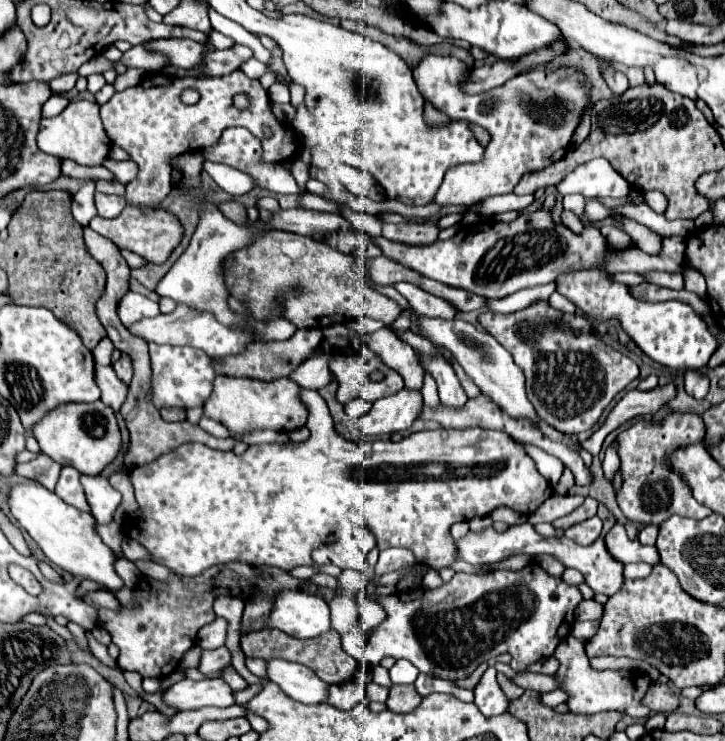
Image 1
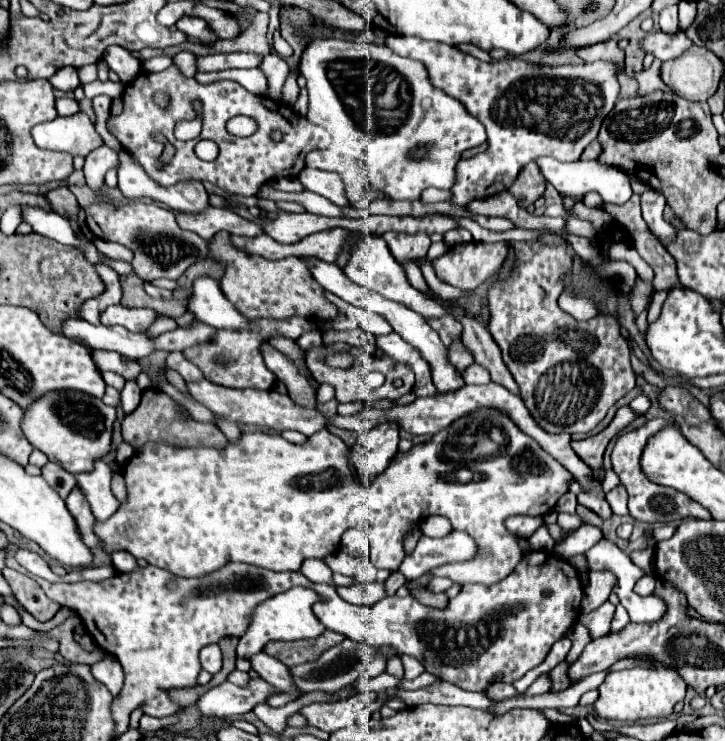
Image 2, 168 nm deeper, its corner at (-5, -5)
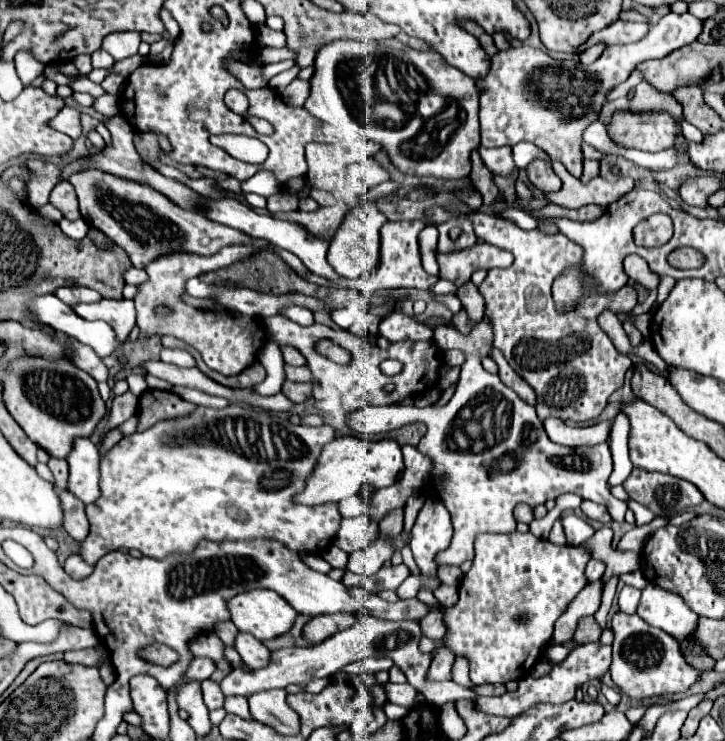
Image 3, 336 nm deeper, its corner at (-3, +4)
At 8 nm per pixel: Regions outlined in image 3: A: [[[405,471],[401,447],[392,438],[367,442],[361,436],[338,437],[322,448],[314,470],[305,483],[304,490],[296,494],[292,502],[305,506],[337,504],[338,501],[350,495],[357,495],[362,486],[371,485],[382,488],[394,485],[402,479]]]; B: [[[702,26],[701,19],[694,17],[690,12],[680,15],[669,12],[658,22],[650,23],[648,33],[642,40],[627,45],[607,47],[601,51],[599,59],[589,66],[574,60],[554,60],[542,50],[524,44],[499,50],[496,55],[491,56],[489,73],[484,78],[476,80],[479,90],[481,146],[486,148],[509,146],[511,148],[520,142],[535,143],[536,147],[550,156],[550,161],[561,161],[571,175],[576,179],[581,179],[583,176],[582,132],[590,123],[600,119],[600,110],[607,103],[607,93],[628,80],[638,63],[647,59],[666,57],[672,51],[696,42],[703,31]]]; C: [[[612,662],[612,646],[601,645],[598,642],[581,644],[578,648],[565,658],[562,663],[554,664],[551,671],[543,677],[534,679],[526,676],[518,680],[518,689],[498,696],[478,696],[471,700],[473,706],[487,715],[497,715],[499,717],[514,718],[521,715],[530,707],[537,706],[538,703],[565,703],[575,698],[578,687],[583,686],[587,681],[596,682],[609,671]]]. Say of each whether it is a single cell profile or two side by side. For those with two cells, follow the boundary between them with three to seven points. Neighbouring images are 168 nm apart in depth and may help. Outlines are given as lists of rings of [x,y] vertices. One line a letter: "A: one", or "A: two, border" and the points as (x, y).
A: one
B: one
C: one

